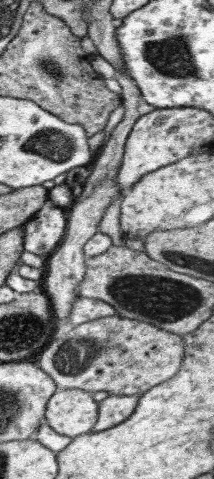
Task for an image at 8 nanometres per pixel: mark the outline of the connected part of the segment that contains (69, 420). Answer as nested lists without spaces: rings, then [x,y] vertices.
[[[58,389],[46,404],[45,423],[68,437],[91,432],[97,422],[99,408],[92,395],[92,392],[79,389]]]

